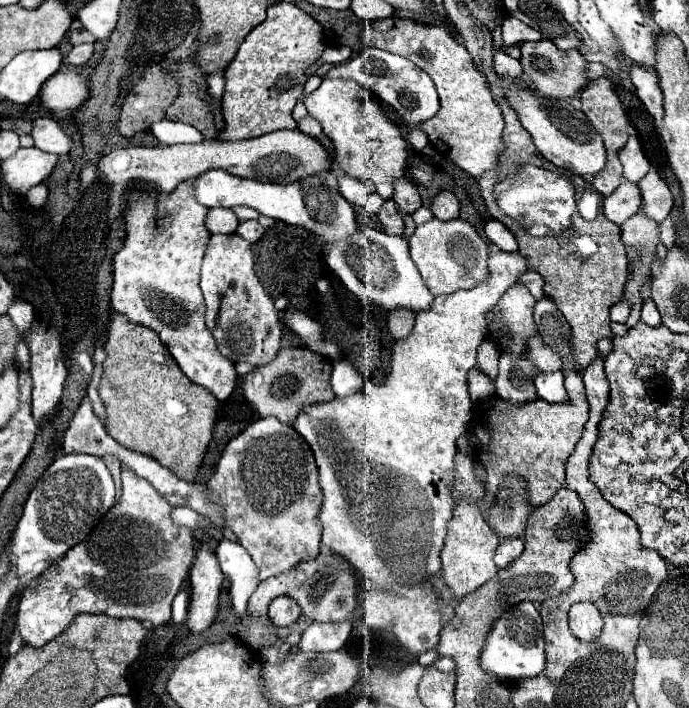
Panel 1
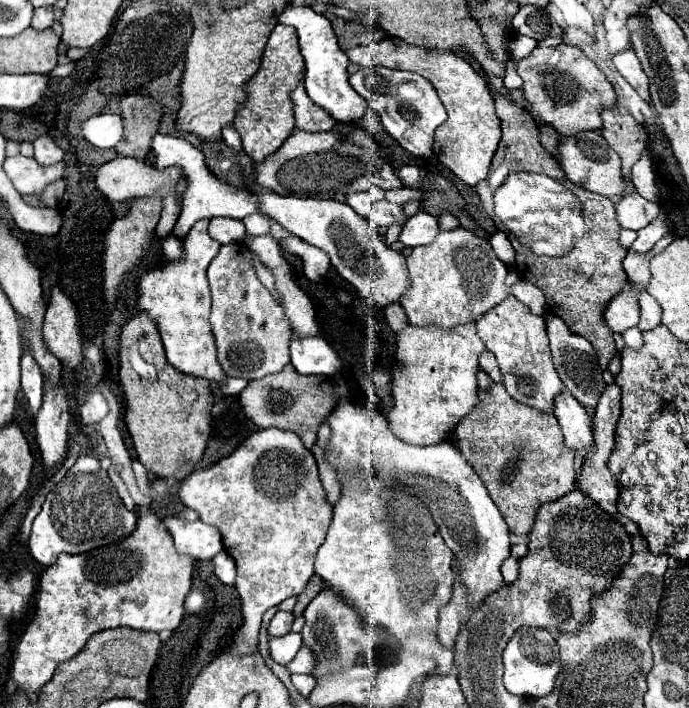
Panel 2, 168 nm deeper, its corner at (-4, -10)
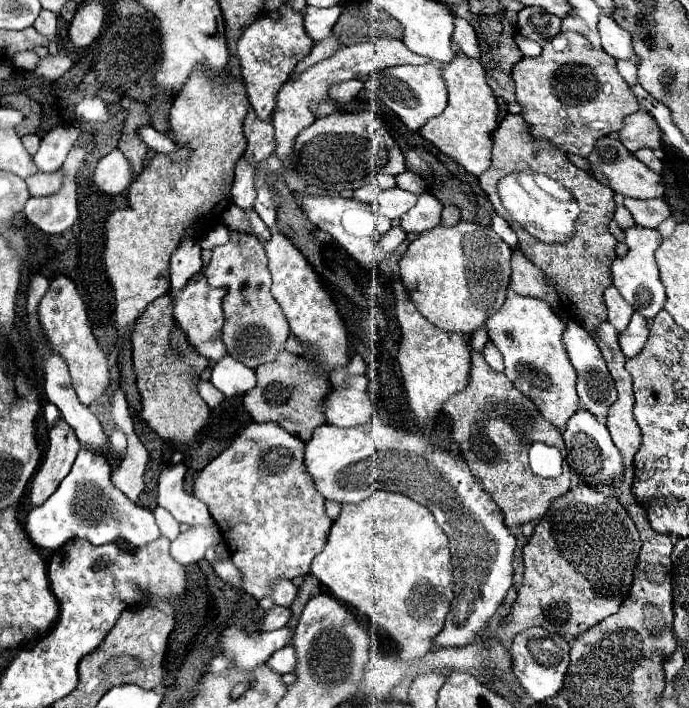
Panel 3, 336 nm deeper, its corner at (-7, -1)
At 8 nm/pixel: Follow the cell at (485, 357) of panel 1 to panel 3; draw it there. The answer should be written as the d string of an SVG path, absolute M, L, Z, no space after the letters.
M488 342L488 344L484 346L482 354L484 354L484 360L488 362L488 366L490 366L492 370L496 370L496 372L502 372L502 370L504 370L504 364L502 364L502 354L496 350L494 342Z

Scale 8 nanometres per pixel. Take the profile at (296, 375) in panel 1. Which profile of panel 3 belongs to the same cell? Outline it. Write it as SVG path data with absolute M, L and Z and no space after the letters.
M280 352L276 360L256 368L258 384L244 396L244 408L256 422L278 422L284 430L296 438L308 442L312 432L324 424L324 414L320 410L324 396L330 392L328 378L320 376L314 362L302 356Z

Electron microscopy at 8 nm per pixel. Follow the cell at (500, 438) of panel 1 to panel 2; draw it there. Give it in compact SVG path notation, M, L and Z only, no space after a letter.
M503 383L479 391L479 405L459 423L457 439L513 535L525 537L543 503L575 489L575 451L565 447L557 417L513 401Z

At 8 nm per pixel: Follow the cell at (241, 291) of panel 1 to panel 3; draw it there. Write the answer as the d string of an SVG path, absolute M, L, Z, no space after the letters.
M230 232L230 240L212 250L212 260L204 270L204 276L210 286L224 288L224 330L222 338L228 354L244 362L248 368L258 368L260 364L272 362L278 352L284 350L284 342L290 336L288 322L282 308L270 294L270 270L266 262L264 244L250 234Z

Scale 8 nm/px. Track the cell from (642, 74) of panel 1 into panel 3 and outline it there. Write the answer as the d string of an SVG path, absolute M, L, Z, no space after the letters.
M600 16L598 20L598 32L602 36L602 48L614 56L614 58L634 58L634 50L632 50L632 38L630 34L620 28L610 16Z

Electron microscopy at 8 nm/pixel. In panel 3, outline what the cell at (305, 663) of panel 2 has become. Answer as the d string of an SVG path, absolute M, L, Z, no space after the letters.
M286 646L286 648L278 650L266 664L268 664L268 668L274 670L276 674L292 672L294 666L296 666L296 652L292 650L292 646Z

